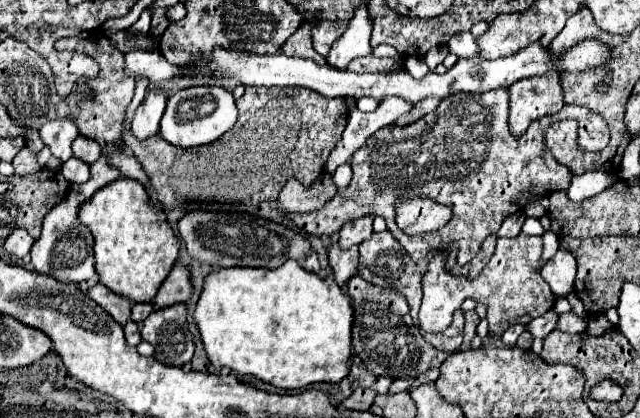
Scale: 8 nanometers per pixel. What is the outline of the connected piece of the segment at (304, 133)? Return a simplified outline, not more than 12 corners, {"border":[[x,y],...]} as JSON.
{"border":[[247,86],[221,141],[123,143],[167,209],[309,187],[347,103]]}

